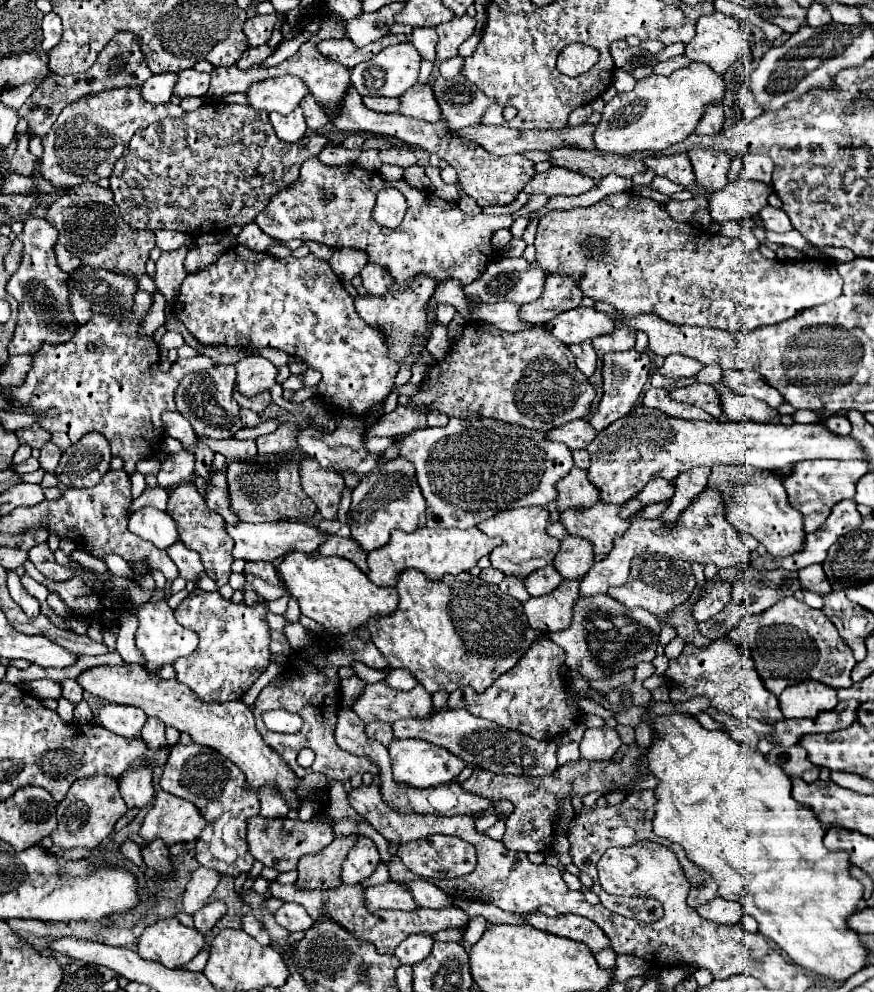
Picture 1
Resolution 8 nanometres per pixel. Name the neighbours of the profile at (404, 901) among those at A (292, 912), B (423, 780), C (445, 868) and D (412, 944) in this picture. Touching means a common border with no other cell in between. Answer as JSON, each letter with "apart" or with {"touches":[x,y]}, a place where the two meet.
{"A":"apart","B":"apart","C":"apart","D":"apart"}

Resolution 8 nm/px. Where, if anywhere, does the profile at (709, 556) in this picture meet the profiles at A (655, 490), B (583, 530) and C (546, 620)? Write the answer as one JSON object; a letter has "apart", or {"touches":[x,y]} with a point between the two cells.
{"A":{"touches":[633,512]},"B":{"touches":[619,536]},"C":{"touches":[579,587]}}

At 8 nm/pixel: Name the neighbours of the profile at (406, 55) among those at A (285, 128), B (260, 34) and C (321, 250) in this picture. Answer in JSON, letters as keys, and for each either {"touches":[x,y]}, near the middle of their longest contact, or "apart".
{"A":"apart","B":"apart","C":"apart"}

